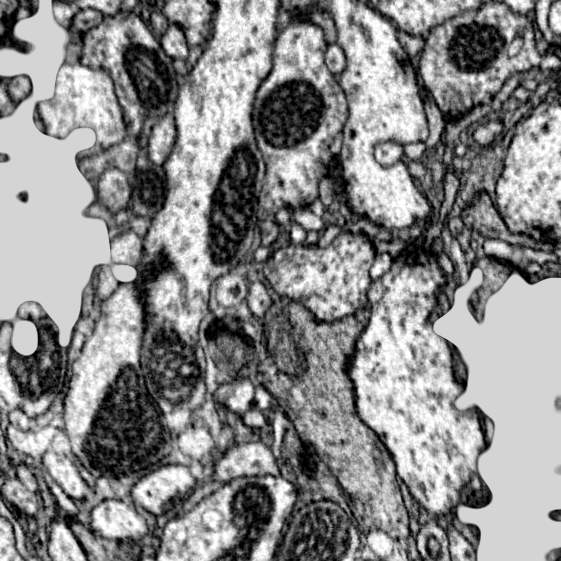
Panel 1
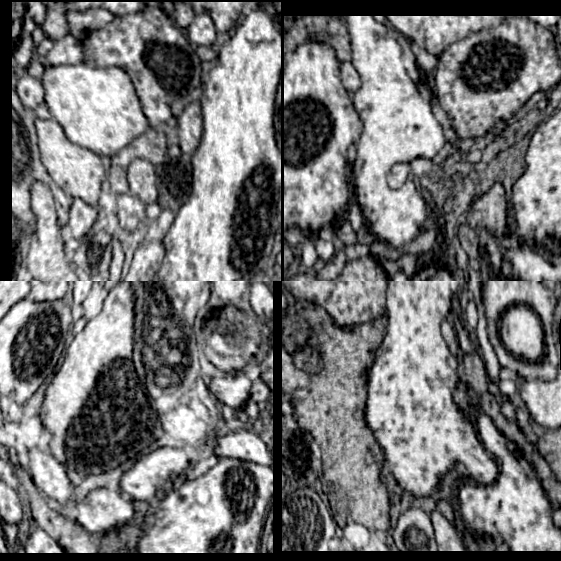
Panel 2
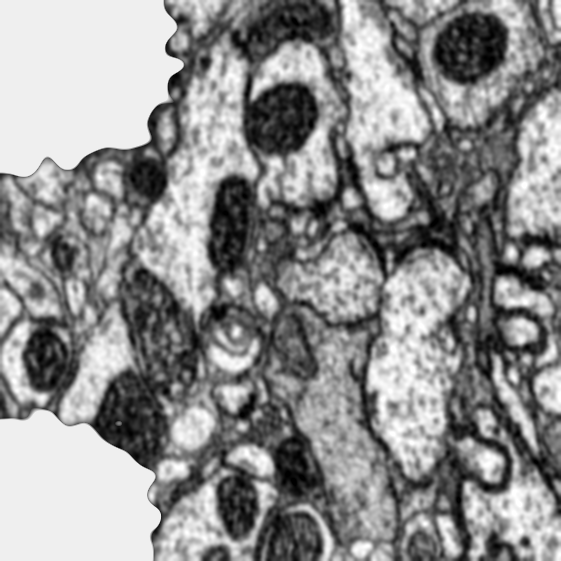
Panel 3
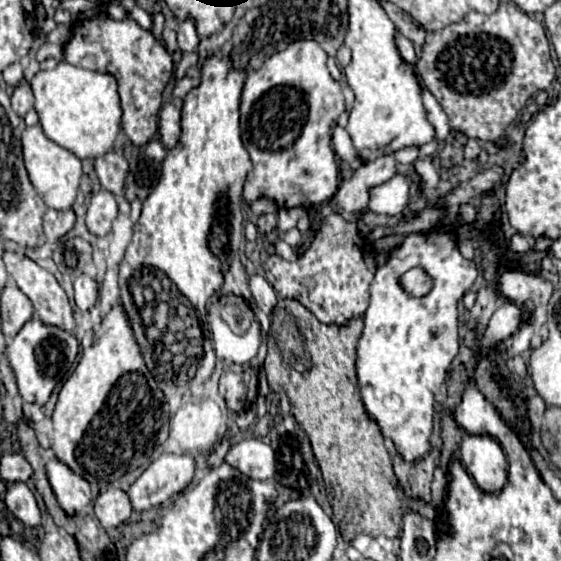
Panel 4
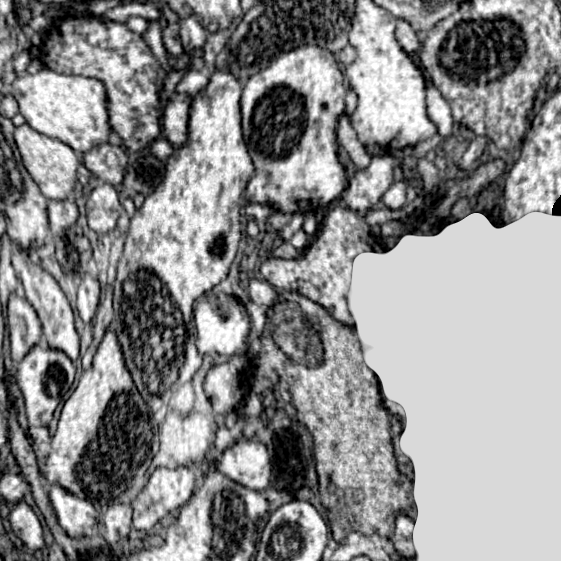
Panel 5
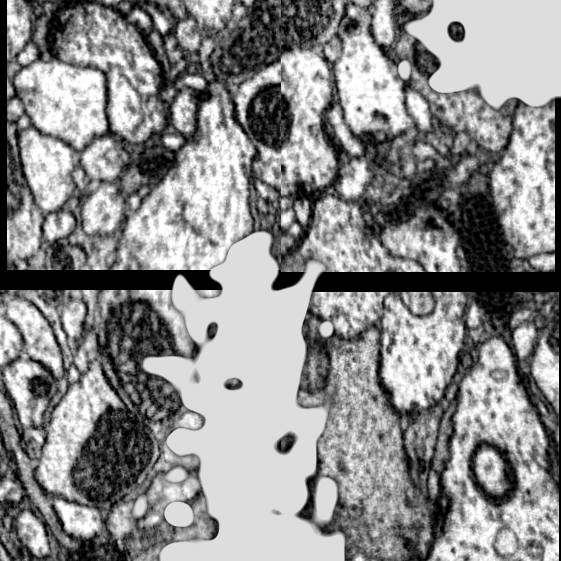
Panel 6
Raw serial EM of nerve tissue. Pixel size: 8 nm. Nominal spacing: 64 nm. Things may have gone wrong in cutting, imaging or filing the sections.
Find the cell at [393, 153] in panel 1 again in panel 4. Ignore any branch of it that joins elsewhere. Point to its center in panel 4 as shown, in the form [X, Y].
[353, 196]

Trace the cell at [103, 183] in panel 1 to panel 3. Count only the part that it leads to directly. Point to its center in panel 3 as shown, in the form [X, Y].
[109, 175]

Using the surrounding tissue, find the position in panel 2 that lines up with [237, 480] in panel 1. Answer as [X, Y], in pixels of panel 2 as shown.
[226, 461]

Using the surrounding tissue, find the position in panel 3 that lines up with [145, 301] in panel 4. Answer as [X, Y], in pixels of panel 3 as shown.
[137, 311]

